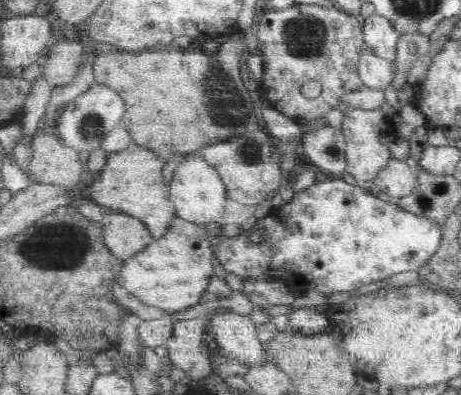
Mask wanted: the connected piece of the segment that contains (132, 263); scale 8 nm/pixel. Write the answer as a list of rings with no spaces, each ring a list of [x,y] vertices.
[[[175,217],[164,236],[124,262],[117,283],[142,303],[158,307],[165,314],[197,305],[215,275],[209,234],[206,233],[206,224]]]

